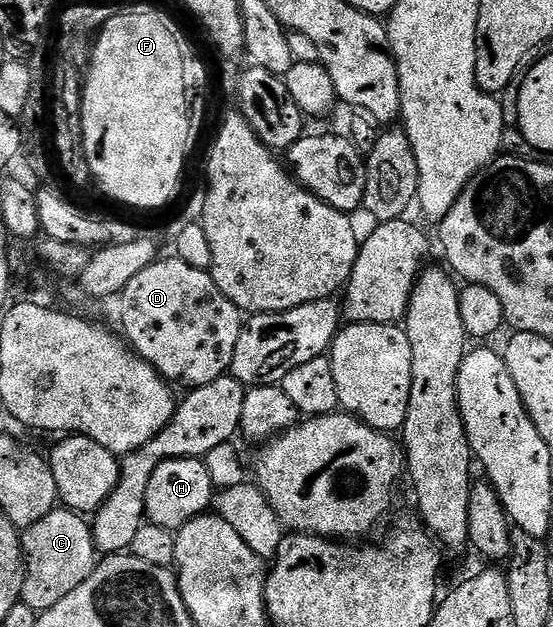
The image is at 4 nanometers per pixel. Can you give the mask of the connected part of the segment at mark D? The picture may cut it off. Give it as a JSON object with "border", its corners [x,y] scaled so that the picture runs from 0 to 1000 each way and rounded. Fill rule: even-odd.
{"border":[[[286,411],[273,424],[266,424],[266,431],[244,437],[244,443],[230,450],[215,474],[215,483],[221,523],[217,528],[224,541],[233,553],[298,601],[300,608],[315,614],[336,612],[333,617],[347,622],[374,616],[374,609],[389,609],[389,603],[412,595],[418,571],[425,565],[425,545],[432,545],[439,522],[439,499],[425,488],[425,482],[418,482],[418,475],[410,475],[410,469],[403,469],[403,463],[396,463],[396,456],[389,456],[376,432],[342,424],[322,411]]]}

